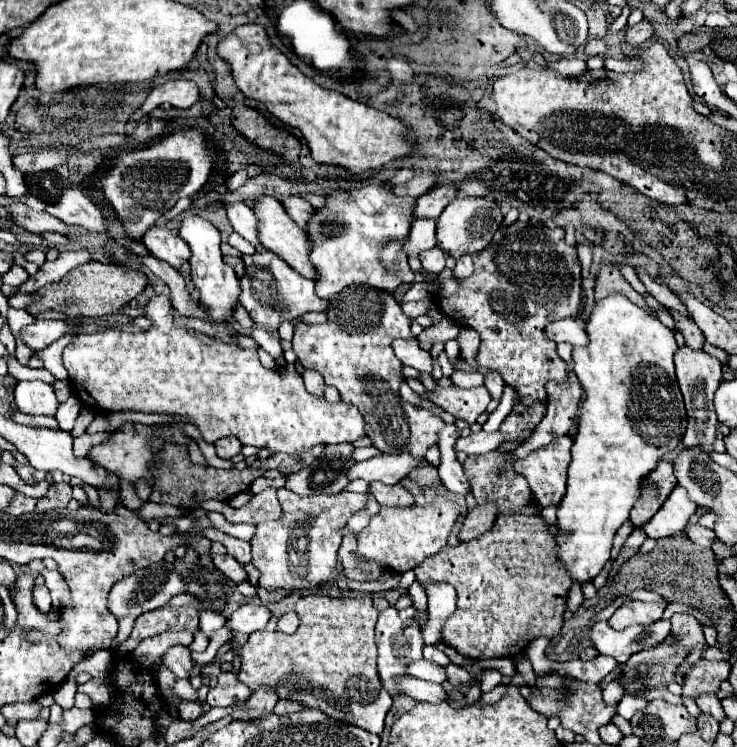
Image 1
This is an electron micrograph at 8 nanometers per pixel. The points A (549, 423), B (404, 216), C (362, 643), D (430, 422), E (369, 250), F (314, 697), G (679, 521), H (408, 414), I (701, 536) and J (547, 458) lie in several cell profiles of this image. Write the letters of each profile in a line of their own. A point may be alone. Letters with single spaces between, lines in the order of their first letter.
A
B E
C F
D H
G
I
J

